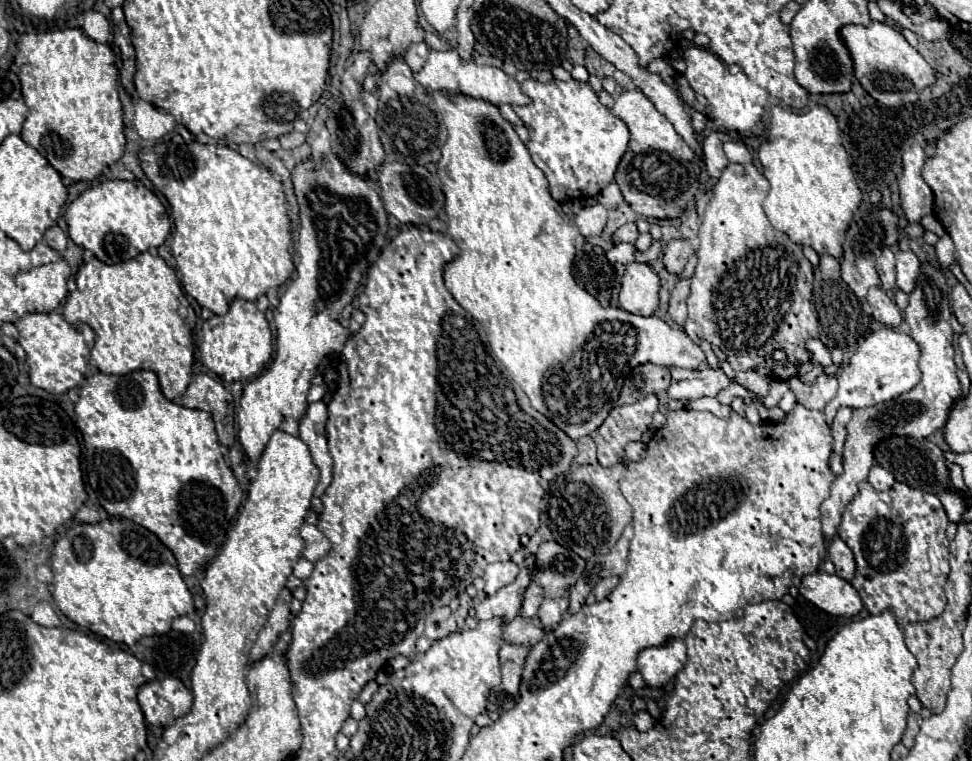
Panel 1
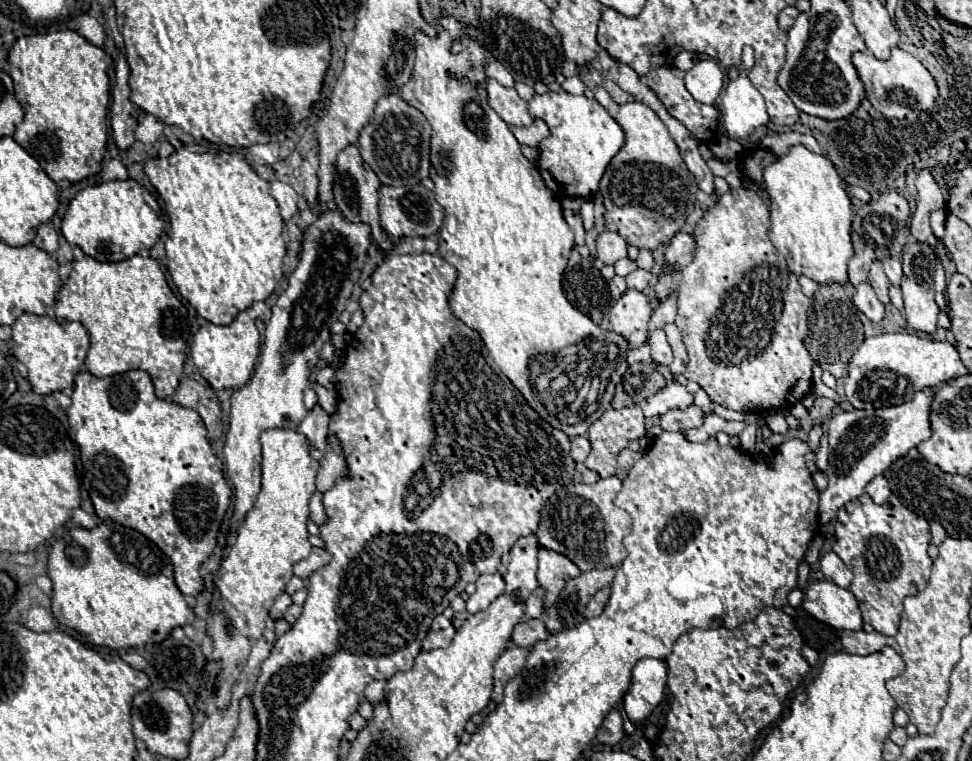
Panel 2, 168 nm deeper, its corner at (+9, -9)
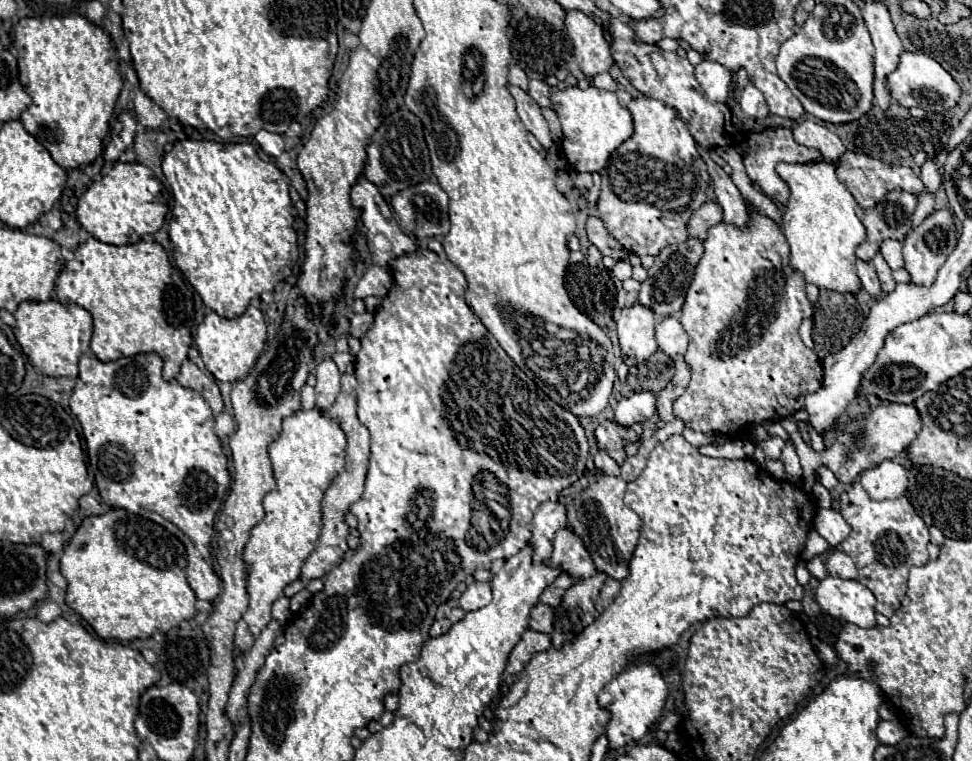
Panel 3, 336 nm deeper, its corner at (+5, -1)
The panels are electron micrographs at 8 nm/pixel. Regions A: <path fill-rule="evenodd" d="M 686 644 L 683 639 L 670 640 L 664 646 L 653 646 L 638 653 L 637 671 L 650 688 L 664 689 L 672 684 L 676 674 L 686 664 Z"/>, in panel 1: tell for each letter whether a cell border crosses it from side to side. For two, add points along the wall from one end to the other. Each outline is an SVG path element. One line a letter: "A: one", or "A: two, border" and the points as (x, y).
A: one

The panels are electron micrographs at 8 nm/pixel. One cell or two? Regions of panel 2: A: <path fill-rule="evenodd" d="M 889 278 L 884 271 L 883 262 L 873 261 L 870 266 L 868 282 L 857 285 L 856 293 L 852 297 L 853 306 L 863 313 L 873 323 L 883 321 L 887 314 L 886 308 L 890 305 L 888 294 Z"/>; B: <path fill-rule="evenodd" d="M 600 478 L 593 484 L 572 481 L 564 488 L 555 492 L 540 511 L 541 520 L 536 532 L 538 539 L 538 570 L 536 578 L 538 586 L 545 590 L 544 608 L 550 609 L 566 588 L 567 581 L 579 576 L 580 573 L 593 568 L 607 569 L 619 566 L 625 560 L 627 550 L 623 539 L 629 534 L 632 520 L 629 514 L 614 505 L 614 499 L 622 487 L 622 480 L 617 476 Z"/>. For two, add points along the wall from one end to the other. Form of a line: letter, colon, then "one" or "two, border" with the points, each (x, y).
A: two, border (868, 281), (878, 299), (886, 307)
B: two, border (538, 548), (544, 546), (564, 554), (582, 571)

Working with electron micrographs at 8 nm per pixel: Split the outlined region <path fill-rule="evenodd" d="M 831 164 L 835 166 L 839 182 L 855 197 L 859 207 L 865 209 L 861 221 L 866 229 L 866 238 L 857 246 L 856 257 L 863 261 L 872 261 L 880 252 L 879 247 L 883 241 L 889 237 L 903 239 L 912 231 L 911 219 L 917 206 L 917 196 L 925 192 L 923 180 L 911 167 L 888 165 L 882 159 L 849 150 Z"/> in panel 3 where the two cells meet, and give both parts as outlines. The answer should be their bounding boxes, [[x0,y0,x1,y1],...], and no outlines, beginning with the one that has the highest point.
[[831,150,925,210],[856,189,917,261]]

